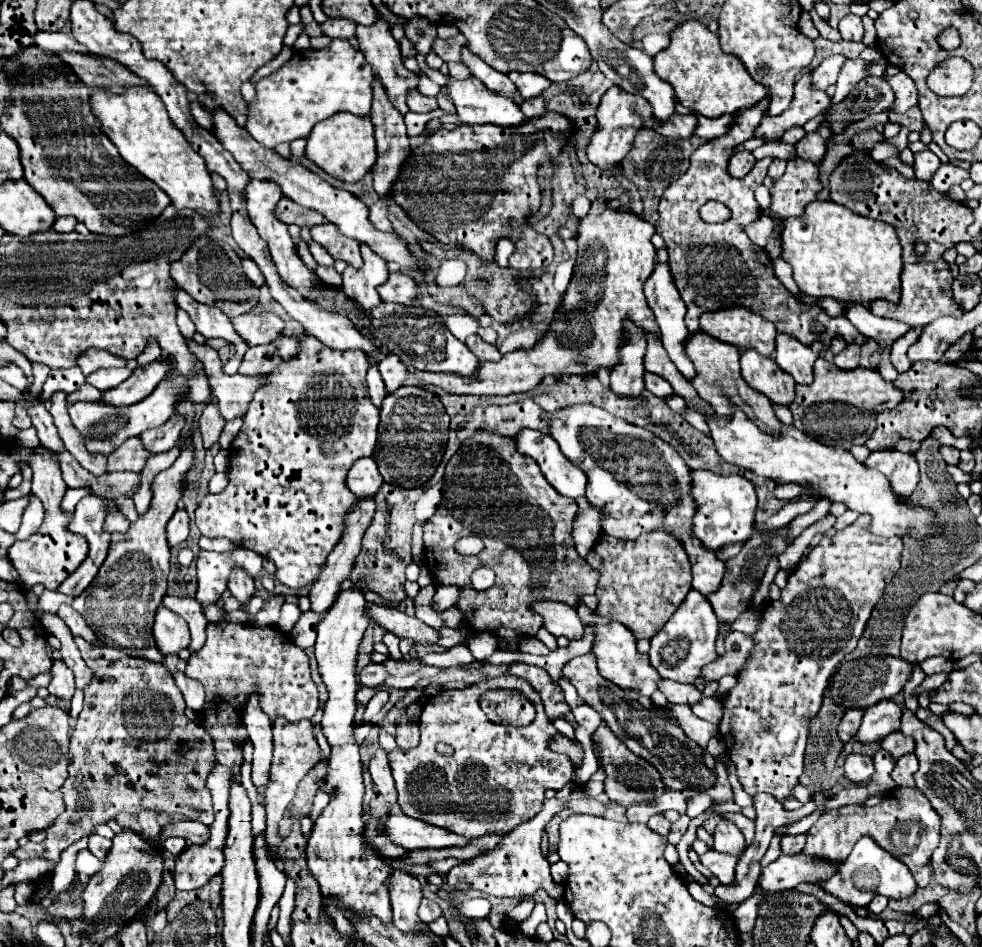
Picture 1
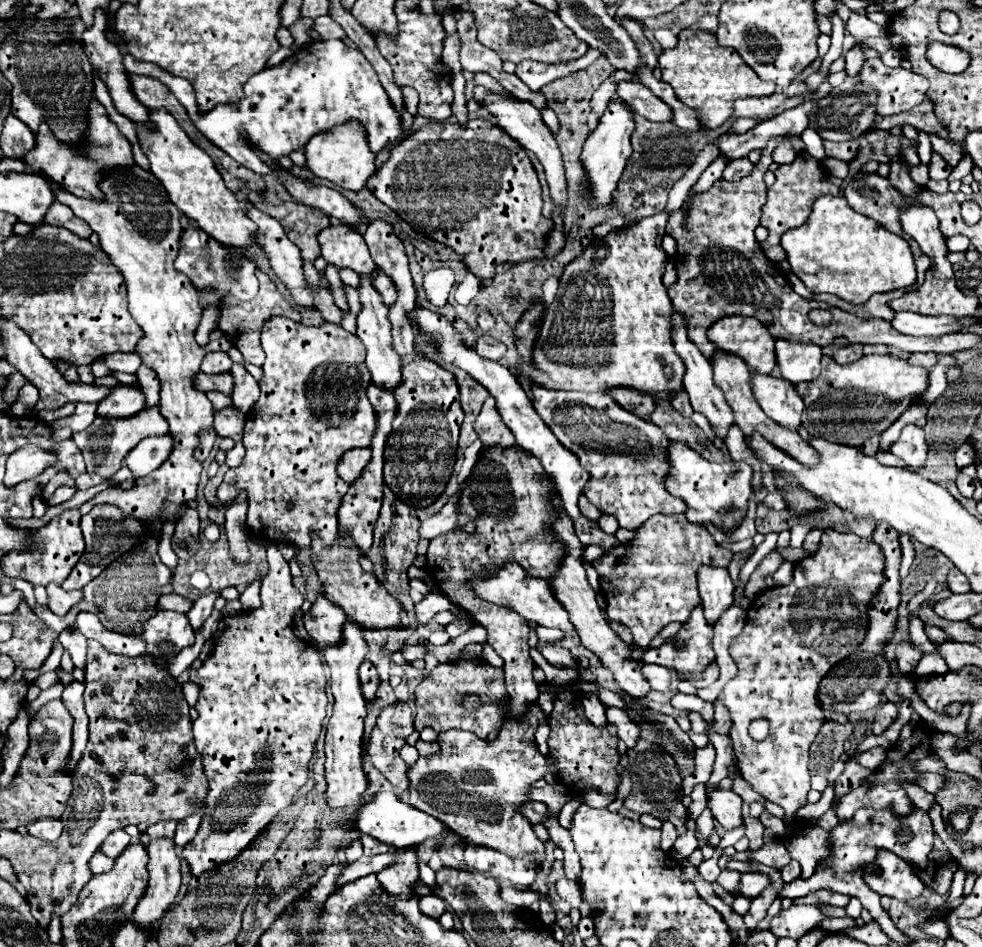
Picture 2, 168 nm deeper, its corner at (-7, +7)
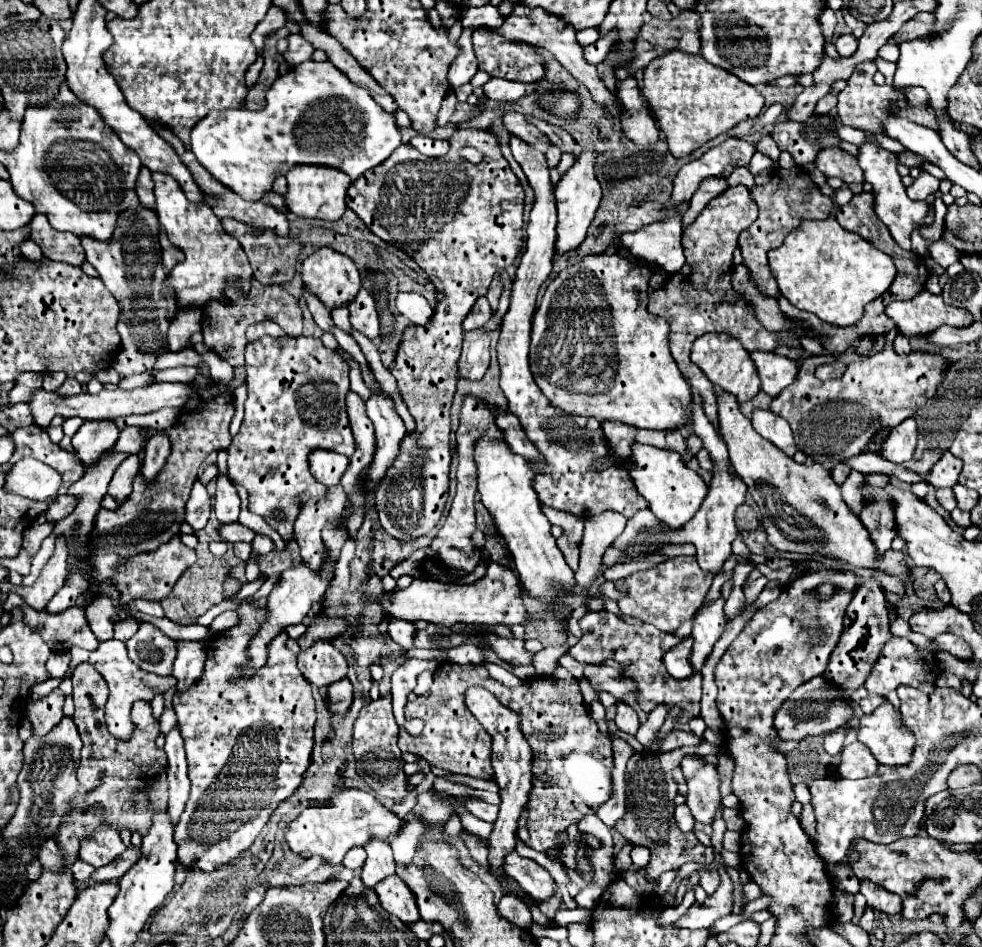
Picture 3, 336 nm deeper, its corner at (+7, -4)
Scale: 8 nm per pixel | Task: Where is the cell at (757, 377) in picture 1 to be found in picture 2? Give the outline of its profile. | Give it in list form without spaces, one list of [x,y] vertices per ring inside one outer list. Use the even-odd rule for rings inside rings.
[[[753,376],[753,392],[759,406],[773,422],[789,430],[797,430],[801,426],[801,412],[805,404],[795,392],[795,386],[787,384],[787,380],[773,376]]]

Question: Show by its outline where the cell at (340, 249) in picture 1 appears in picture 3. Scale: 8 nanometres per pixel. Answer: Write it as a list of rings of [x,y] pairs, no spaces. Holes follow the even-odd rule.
[[[319,247],[301,263],[303,283],[325,307],[333,309],[351,303],[361,289],[361,275],[355,263],[331,247]]]

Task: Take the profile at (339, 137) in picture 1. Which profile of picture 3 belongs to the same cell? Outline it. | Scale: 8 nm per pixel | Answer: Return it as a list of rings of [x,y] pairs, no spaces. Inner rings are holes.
[[[291,167],[287,183],[289,183],[289,191],[285,195],[285,205],[303,217],[319,217],[319,219],[327,219],[327,221],[337,221],[347,205],[345,205],[345,195],[347,189],[351,185],[349,175],[345,175],[343,171],[331,169],[331,167]]]

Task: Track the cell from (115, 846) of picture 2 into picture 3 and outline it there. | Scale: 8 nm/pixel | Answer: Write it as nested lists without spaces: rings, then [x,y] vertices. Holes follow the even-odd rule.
[[[103,827],[103,829],[97,829],[89,839],[81,841],[79,859],[83,859],[85,863],[99,869],[99,867],[111,863],[125,849],[127,847],[123,845],[123,841],[119,839],[119,833],[115,829]]]

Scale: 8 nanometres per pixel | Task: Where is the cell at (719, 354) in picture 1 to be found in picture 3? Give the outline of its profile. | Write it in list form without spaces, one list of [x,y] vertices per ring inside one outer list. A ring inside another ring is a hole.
[[[717,391],[717,407],[719,407],[719,431],[729,447],[729,459],[735,467],[737,475],[747,483],[749,493],[759,505],[761,525],[769,537],[769,543],[779,551],[793,551],[801,555],[819,553],[823,557],[839,559],[841,563],[851,563],[853,567],[881,569],[889,575],[897,575],[899,579],[907,579],[909,567],[905,563],[905,555],[901,551],[889,549],[877,561],[875,547],[871,537],[859,517],[845,505],[839,485],[833,483],[831,473],[821,463],[795,463],[783,451],[773,447],[767,439],[761,439],[751,421],[741,413],[741,405],[733,399],[733,395],[721,395]],[[761,487],[775,487],[779,495],[765,495]],[[819,499],[827,503],[827,507],[819,505]]]

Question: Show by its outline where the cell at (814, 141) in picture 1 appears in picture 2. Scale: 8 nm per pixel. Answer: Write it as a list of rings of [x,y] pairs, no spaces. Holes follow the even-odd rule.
[[[849,140],[849,142],[825,142],[825,154],[829,158],[837,158],[843,162],[853,162],[861,150],[859,140]]]

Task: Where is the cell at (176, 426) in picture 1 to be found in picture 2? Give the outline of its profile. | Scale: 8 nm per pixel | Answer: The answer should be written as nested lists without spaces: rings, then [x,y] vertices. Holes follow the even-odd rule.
[[[159,436],[159,438],[151,438],[151,440],[141,440],[127,454],[125,466],[133,472],[135,478],[147,476],[155,468],[159,468],[159,464],[163,464],[163,460],[167,460],[169,450],[171,450],[171,436]]]

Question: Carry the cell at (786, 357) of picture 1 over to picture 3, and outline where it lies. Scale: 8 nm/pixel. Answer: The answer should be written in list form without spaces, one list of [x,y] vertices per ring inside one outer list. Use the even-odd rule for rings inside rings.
[[[753,351],[751,359],[757,365],[761,377],[761,389],[771,397],[779,395],[785,387],[789,387],[799,373],[799,365],[793,359],[779,353]]]

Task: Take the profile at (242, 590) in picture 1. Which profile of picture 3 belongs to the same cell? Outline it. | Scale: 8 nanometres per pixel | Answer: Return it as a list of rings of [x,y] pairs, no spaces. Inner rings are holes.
[[[219,475],[217,477],[217,493],[215,493],[215,515],[217,519],[227,525],[227,523],[237,523],[239,517],[239,507],[241,507],[241,499],[237,495],[235,485],[225,477]]]

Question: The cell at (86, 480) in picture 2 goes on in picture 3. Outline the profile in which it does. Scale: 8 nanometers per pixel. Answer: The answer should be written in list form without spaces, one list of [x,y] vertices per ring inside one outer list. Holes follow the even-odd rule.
[[[57,495],[55,501],[49,505],[49,509],[45,511],[47,521],[59,521],[59,519],[67,517],[73,511],[73,507],[77,505],[75,501],[77,499],[73,499],[73,495]]]

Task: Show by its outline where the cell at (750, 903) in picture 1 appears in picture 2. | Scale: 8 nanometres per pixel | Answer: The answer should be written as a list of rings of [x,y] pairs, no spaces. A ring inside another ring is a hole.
[[[879,852],[875,864],[865,872],[865,884],[879,896],[891,896],[903,902],[915,900],[925,890],[925,884],[915,876],[915,870],[891,852]]]

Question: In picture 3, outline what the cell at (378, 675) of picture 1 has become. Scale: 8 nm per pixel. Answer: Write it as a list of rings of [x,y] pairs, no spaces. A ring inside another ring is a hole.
[[[345,677],[341,679],[341,683],[333,683],[325,689],[325,701],[331,713],[339,713],[345,715],[353,703],[353,685],[351,681]]]

